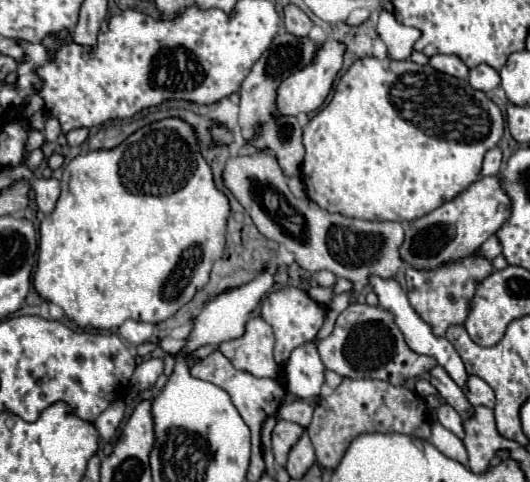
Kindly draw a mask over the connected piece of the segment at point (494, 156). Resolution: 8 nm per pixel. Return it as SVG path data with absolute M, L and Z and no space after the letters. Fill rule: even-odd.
M499 147L489 149L487 155L485 155L485 161L483 161L483 171L481 171L481 175L485 175L485 177L499 175L499 171L501 171L501 159L503 159L503 153L501 153Z

